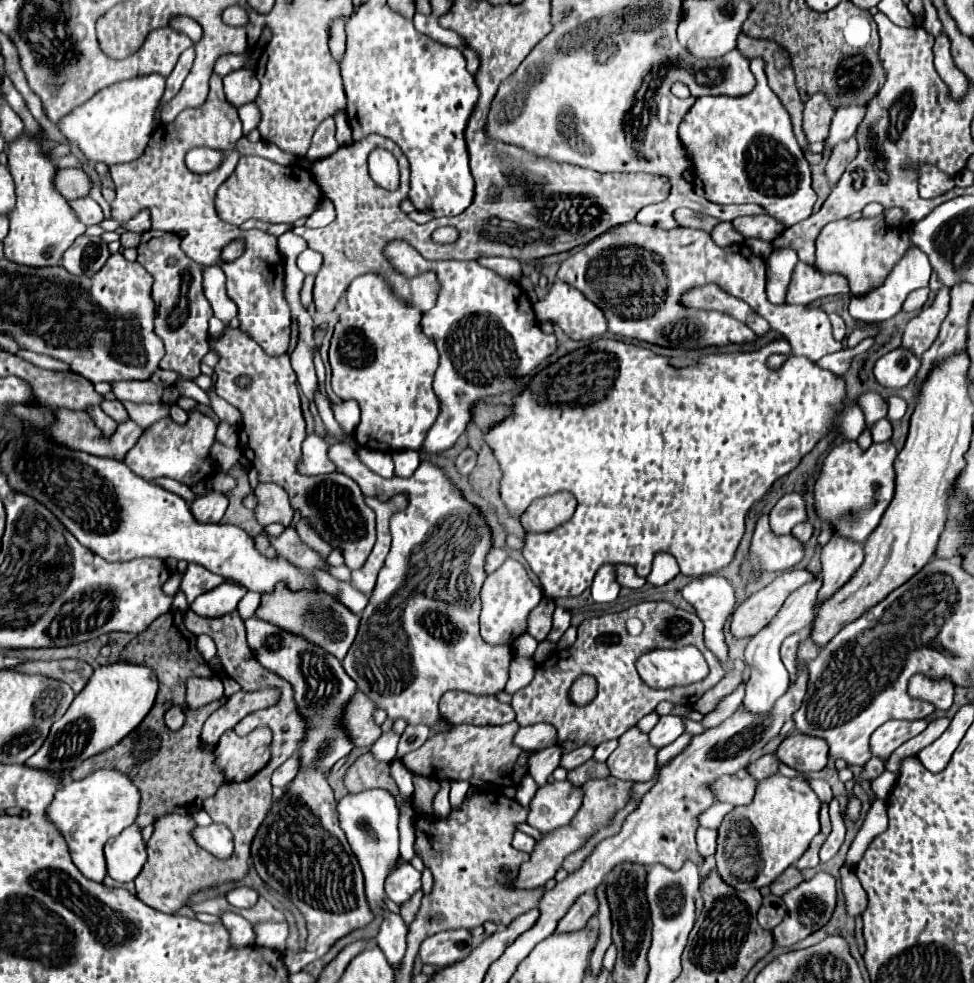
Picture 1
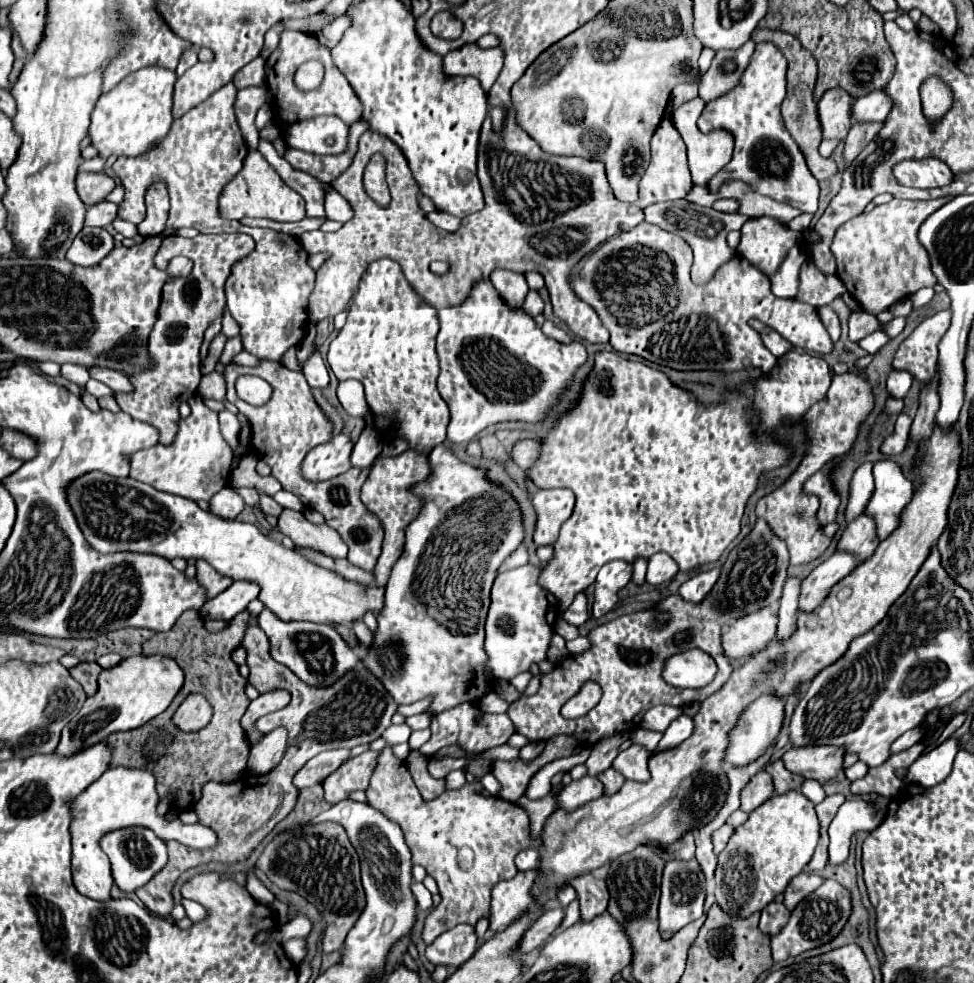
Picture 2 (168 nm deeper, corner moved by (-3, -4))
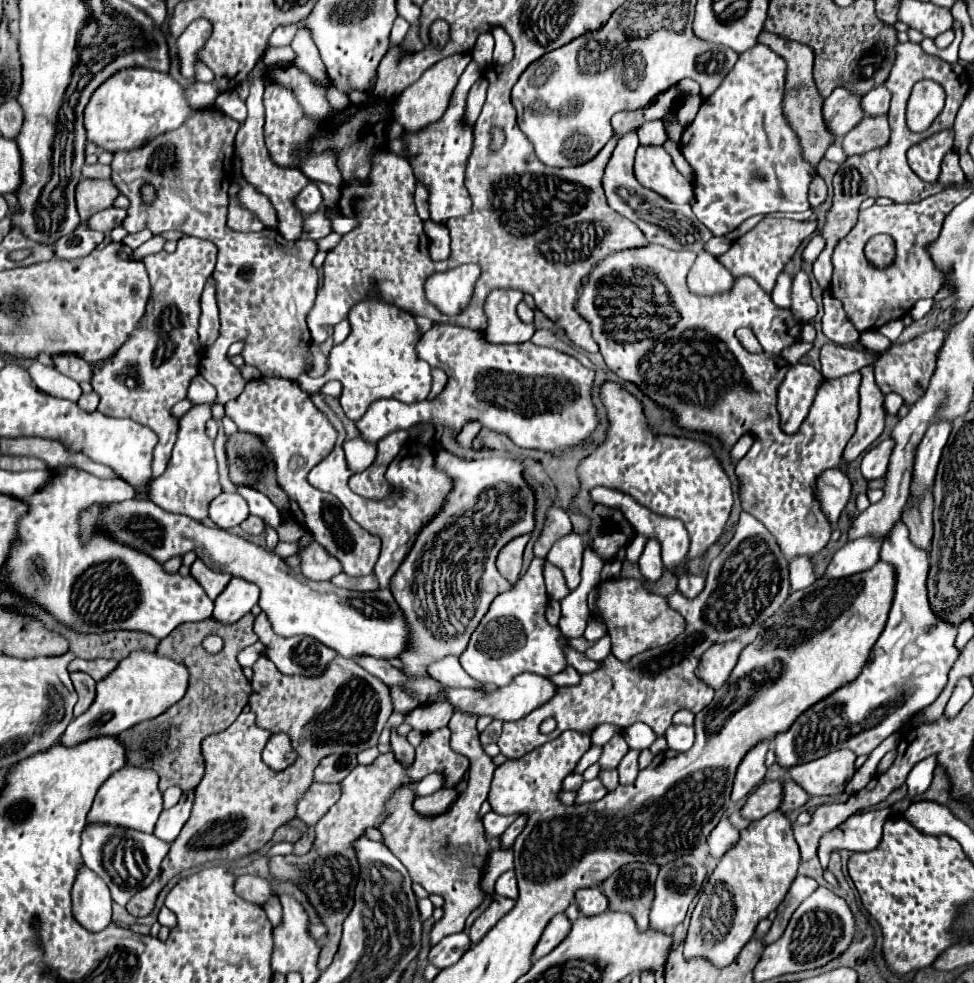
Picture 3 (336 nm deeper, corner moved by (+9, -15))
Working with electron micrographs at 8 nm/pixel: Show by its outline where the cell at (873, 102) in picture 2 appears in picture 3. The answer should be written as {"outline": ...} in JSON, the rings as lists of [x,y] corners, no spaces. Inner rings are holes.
{"outline":[[[881,84],[879,88],[875,88],[863,96],[863,110],[869,116],[887,114],[889,112],[889,100],[891,100],[891,92],[887,92],[887,88]]]}

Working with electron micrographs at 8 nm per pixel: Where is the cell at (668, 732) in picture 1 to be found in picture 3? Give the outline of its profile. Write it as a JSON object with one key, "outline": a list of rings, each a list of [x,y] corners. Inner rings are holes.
{"outline":[[[669,726],[667,728],[667,744],[671,750],[675,752],[687,752],[691,746],[693,746],[693,740],[695,740],[695,732],[693,732],[693,726]]]}

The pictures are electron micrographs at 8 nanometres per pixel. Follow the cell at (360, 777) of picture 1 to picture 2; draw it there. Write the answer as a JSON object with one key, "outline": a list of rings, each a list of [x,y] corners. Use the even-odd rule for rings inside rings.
{"outline":[[[389,747],[379,753],[369,787],[365,789],[369,805],[387,813],[389,819],[395,819],[395,823],[403,829],[413,863],[425,867],[439,885],[441,903],[427,915],[421,933],[427,945],[445,933],[447,927],[451,929],[459,923],[477,925],[479,919],[489,917],[491,887],[517,873],[513,861],[515,855],[523,847],[544,848],[540,837],[531,839],[529,815],[523,807],[499,797],[483,795],[479,789],[481,785],[475,781],[473,785],[465,785],[457,791],[445,791],[437,799],[425,801],[419,795],[405,763],[397,759]]]}

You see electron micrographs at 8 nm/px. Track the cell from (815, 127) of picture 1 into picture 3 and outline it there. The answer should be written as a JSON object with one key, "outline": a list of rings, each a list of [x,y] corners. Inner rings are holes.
{"outline":[[[835,88],[823,104],[823,116],[829,130],[835,134],[837,142],[845,138],[845,134],[855,128],[863,120],[863,108],[859,104],[861,96],[851,94],[847,88]]]}

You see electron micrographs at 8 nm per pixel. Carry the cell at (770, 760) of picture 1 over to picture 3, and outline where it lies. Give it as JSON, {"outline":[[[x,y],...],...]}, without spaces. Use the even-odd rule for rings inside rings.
{"outline":[[[789,778],[783,780],[783,788],[785,788],[785,798],[779,808],[783,814],[789,814],[795,808],[803,808],[811,798],[799,784],[795,784],[795,780],[789,780]]]}

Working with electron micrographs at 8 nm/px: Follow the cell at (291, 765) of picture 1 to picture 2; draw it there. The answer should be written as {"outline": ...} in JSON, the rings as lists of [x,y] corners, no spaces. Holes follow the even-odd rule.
{"outline":[[[347,749],[319,753],[311,761],[307,761],[307,765],[303,765],[303,769],[299,769],[299,773],[295,773],[295,787],[303,789],[303,787],[311,787],[315,783],[323,783],[323,779],[327,775],[331,775],[335,769],[339,769],[347,759],[349,759]]]}

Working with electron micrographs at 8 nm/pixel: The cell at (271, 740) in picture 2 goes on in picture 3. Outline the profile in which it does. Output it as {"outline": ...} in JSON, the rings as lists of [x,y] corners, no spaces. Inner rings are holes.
{"outline":[[[273,734],[263,750],[263,762],[271,766],[273,770],[283,770],[289,764],[295,762],[295,748],[291,746],[291,740],[287,734]]]}

